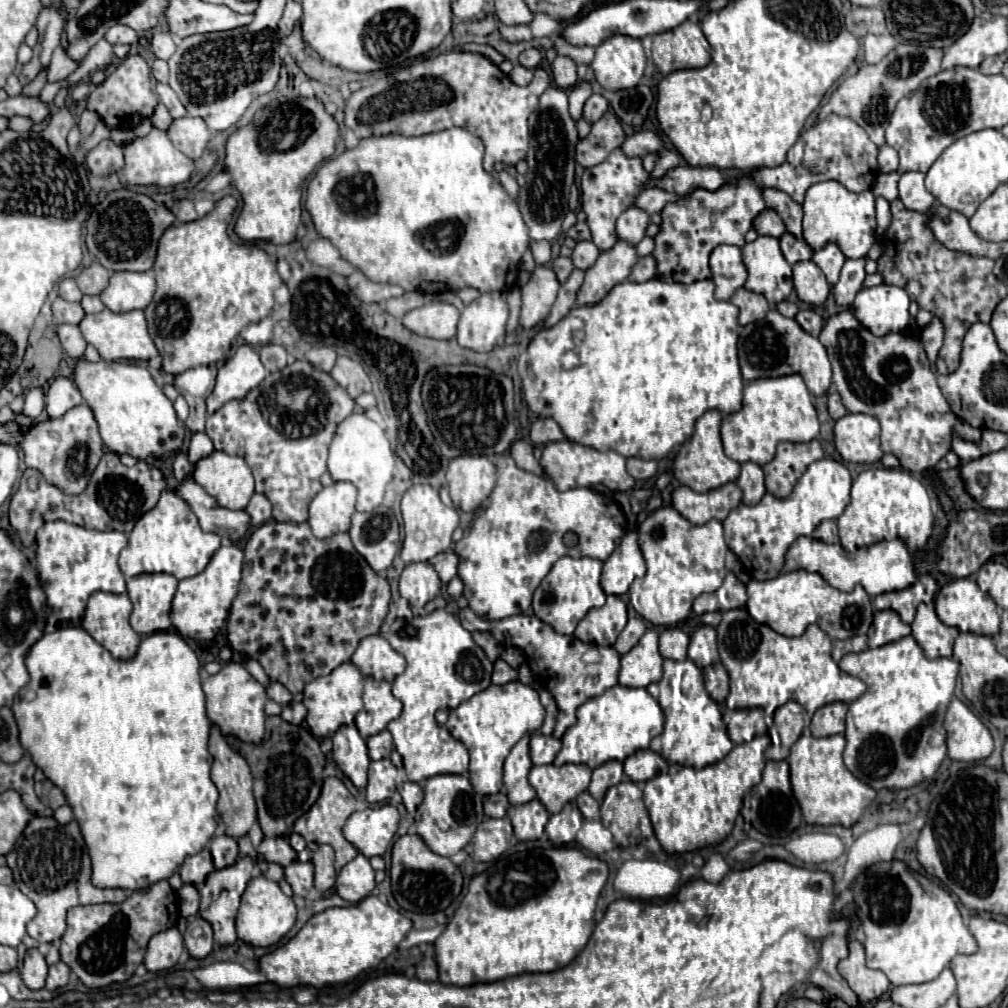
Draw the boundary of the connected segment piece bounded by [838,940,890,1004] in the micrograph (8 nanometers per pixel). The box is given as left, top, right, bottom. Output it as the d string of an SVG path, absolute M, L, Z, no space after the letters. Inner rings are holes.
M858 940L848 942L848 956L838 962L838 972L858 994L862 1004L882 996L890 984L880 970L870 970L864 964L864 946Z

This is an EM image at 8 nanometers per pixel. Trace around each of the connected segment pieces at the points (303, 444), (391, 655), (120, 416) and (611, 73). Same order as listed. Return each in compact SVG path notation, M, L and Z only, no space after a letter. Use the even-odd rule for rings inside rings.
M296 360L294 364L272 372L258 388L250 390L246 398L226 402L206 420L206 434L214 442L216 450L230 456L240 456L254 472L256 492L262 492L272 502L272 516L276 522L302 524L308 520L308 504L322 490L320 476L326 472L328 446L336 434L338 424L348 418L356 408L356 402L330 378L328 372L314 370L310 362Z
M366 636L350 660L364 676L386 682L392 682L406 668L402 654L398 654L382 636Z
M82 358L74 366L74 386L82 390L84 402L94 410L100 436L110 452L148 460L150 456L168 458L182 448L184 426L146 368L130 362L88 362Z
M612 36L596 48L590 68L604 90L626 90L644 76L646 54L638 38Z

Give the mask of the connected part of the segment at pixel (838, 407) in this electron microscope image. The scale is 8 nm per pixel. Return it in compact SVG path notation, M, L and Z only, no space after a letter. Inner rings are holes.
M830 392L830 396L828 396L828 412L830 412L830 416L832 416L834 420L842 418L842 416L848 412L848 410L844 408L838 392Z

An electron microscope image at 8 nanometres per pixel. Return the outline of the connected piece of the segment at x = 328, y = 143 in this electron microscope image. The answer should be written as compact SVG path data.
M286 96L272 100L254 114L250 124L232 132L226 138L224 164L244 202L234 226L236 236L246 242L270 240L272 244L290 244L300 226L302 186L318 164L334 154L336 138L338 124L320 100Z

